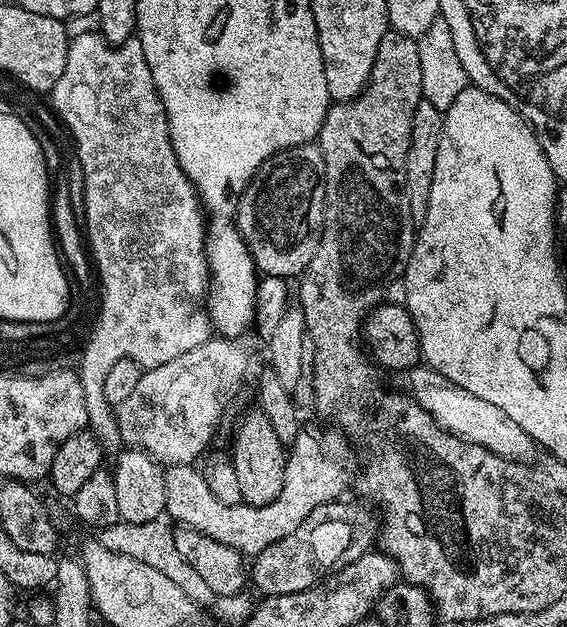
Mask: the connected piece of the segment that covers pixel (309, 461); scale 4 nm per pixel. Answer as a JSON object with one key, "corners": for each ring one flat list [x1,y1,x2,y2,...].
{"corners":[[303,428,289,446,286,459,286,474,282,494,264,507,248,504,229,505,212,495,208,483,202,477,201,468,194,465,168,465,166,475,165,516,179,526,195,529,218,543,225,543,243,555,256,555,264,547,272,547,284,535,292,535,316,507,339,500,346,488,351,488,356,477,354,461,346,449,326,441,322,433]]}

